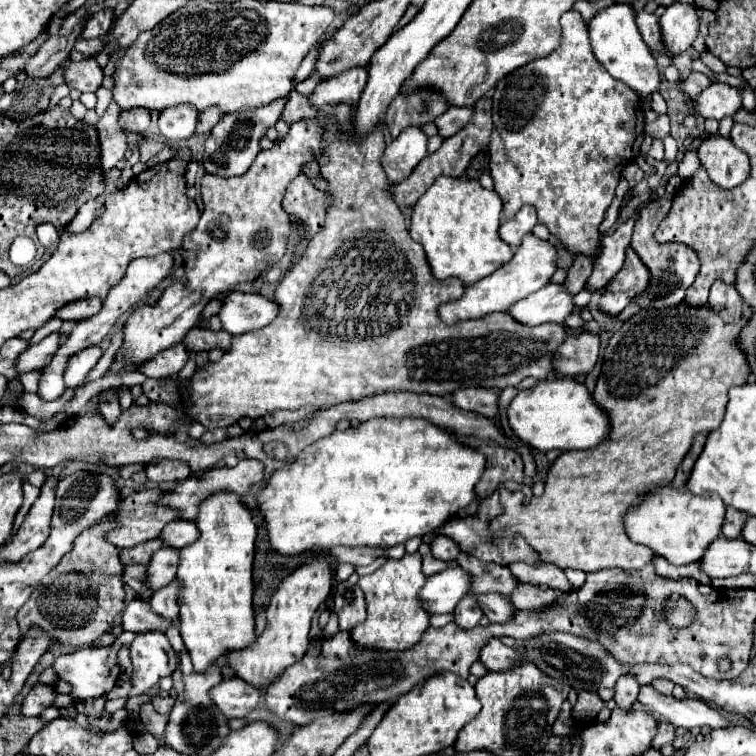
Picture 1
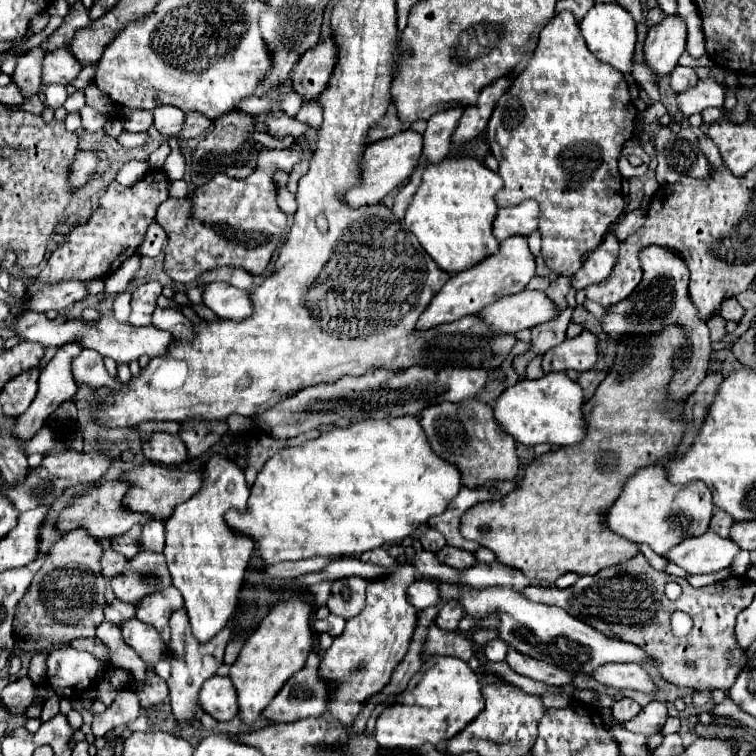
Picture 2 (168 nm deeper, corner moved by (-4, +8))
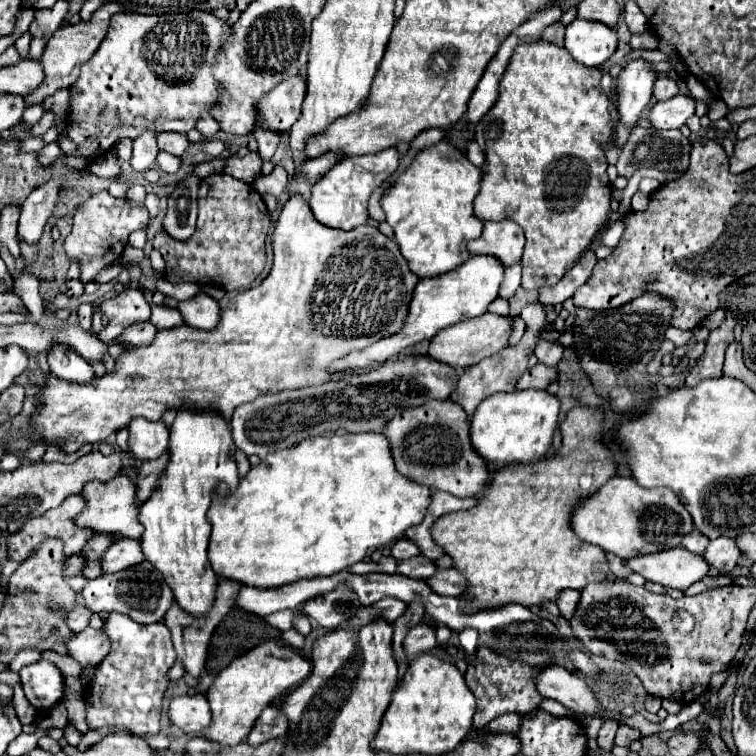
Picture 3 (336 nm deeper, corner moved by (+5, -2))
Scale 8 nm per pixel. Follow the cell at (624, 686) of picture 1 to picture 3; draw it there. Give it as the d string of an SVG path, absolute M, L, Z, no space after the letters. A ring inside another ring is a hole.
M605 721L603 723L603 727L601 727L601 731L599 731L599 735L597 735L597 743L599 743L599 749L601 751L611 751L613 749L613 739L615 739L615 731L617 731L617 723L613 723L613 721Z

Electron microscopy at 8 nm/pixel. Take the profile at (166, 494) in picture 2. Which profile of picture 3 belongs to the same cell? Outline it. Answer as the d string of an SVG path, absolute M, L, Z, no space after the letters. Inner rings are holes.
M117 475L107 483L101 481L89 481L81 495L85 495L85 509L75 517L75 523L79 527L91 529L91 531L101 531L117 537L129 537L129 539L139 539L141 537L141 525L137 523L137 503L135 503L135 483L133 479L125 475Z

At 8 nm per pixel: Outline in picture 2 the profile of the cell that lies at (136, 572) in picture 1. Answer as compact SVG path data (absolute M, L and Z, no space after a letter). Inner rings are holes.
M106 549L104 551L104 557L102 557L102 573L108 577L108 579L114 579L118 575L122 575L122 571L126 569L130 559L122 557L120 553L116 553L114 549Z

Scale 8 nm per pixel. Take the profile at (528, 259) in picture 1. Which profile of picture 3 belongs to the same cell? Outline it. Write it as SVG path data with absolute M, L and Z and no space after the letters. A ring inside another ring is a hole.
M475 255L475 257L469 257L465 263L461 263L453 271L447 271L447 273L437 275L437 277L419 279L415 285L413 299L409 303L409 313L407 313L403 327L395 335L385 337L385 339L369 345L367 349L353 351L347 357L343 357L341 361L335 361L329 367L329 371L331 373L367 371L367 369L375 367L375 363L385 363L387 359L397 357L403 349L413 347L415 343L419 343L423 339L431 339L441 329L447 329L447 327L461 323L465 319L473 319L473 317L483 315L487 311L489 303L495 301L499 295L503 271L505 269L499 265L499 259L493 259L491 255Z

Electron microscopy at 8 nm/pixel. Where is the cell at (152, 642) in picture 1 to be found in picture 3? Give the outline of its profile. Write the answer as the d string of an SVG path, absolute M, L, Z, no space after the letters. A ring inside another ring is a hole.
M85 627L79 633L73 633L67 641L67 655L73 657L83 669L101 663L101 659L109 653L109 639L105 633L93 627Z

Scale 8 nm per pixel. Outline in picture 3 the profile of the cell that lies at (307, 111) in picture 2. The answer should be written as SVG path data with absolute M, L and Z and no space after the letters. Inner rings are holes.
M255 129L255 139L257 139L258 152L261 155L263 161L269 161L277 149L277 145L281 143L283 135L273 135L271 131L261 131L261 129Z

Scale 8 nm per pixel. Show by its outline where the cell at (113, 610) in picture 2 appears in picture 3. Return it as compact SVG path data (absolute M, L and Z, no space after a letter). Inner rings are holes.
M75 601L75 605L73 605L71 611L67 613L67 627L73 629L73 631L81 631L81 629L89 623L91 615L93 615L93 613L91 613L91 611L85 611L85 605L83 605L83 603Z

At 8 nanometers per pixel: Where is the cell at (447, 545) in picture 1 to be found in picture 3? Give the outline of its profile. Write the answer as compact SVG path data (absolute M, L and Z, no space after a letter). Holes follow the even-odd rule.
M399 539L399 541L395 541L395 545L391 547L391 557L397 559L397 561L409 559L409 557L415 557L415 555L419 555L417 547L413 547L413 543L409 543L407 539Z

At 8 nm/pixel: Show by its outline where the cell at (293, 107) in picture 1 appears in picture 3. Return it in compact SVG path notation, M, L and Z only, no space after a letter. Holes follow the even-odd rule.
M241 147L235 155L231 155L229 159L225 159L225 167L223 171L243 183L253 183L253 179L261 173L261 157L259 153L251 153L247 147ZM239 155L239 159L237 159Z

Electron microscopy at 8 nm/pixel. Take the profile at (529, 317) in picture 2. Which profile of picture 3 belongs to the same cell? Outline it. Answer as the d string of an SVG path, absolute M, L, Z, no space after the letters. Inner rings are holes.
M485 313L481 317L473 317L467 321L461 321L453 327L447 327L445 331L439 331L429 345L429 357L433 357L435 361L449 365L453 369L457 367L471 367L475 363L479 363L481 359L495 355L497 351L501 351L503 347L507 347L507 339L511 335L511 323L513 319L509 317L499 317L493 313Z

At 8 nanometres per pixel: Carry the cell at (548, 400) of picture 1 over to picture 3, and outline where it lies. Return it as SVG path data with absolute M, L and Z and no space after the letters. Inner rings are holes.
M527 389L491 395L481 401L475 415L471 417L469 439L473 449L491 463L535 463L545 457L553 443L553 431L557 425L559 401L547 391Z

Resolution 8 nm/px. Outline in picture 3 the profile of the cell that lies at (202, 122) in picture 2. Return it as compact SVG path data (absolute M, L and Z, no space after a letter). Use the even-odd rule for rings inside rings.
M161 133L161 135L157 135L157 147L159 147L159 151L167 151L167 153L173 153L179 157L189 147L189 141L183 133Z

